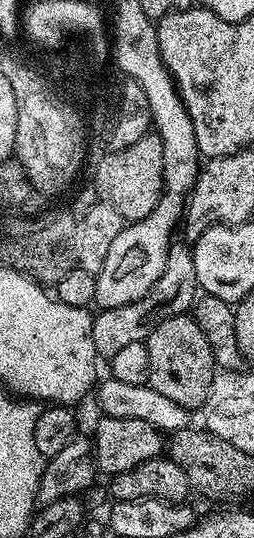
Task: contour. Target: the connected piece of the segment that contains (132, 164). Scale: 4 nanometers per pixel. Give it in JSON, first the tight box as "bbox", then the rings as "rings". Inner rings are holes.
{"bbox":[98,131,165,222],"rings":[[[156,131],[148,132],[143,138],[139,138],[139,142],[134,142],[132,146],[127,146],[121,151],[120,156],[109,157],[101,166],[100,175],[98,175],[101,192],[105,197],[113,200],[118,208],[121,208],[119,214],[127,222],[142,220],[147,218],[147,214],[151,214],[151,210],[155,210],[155,206],[159,206],[159,198],[165,190],[165,162],[163,158],[163,142],[157,136]]]}

